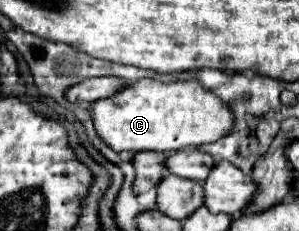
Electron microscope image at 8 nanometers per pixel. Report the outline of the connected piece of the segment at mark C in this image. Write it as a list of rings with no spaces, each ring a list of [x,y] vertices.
[[[140,79],[116,95],[96,101],[90,111],[98,135],[118,153],[174,153],[188,147],[200,147],[228,135],[234,125],[230,107],[198,81],[160,83],[156,79]]]

